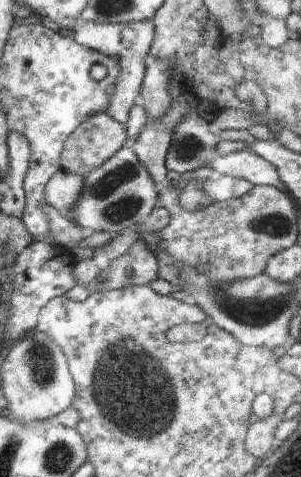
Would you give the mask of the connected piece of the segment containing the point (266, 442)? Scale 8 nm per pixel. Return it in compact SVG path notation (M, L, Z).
M273 413L263 421L250 424L244 439L246 452L257 461L269 455L271 449L276 447L275 443L273 443L276 439L275 429L279 427L279 423L283 420L285 420L283 415Z

